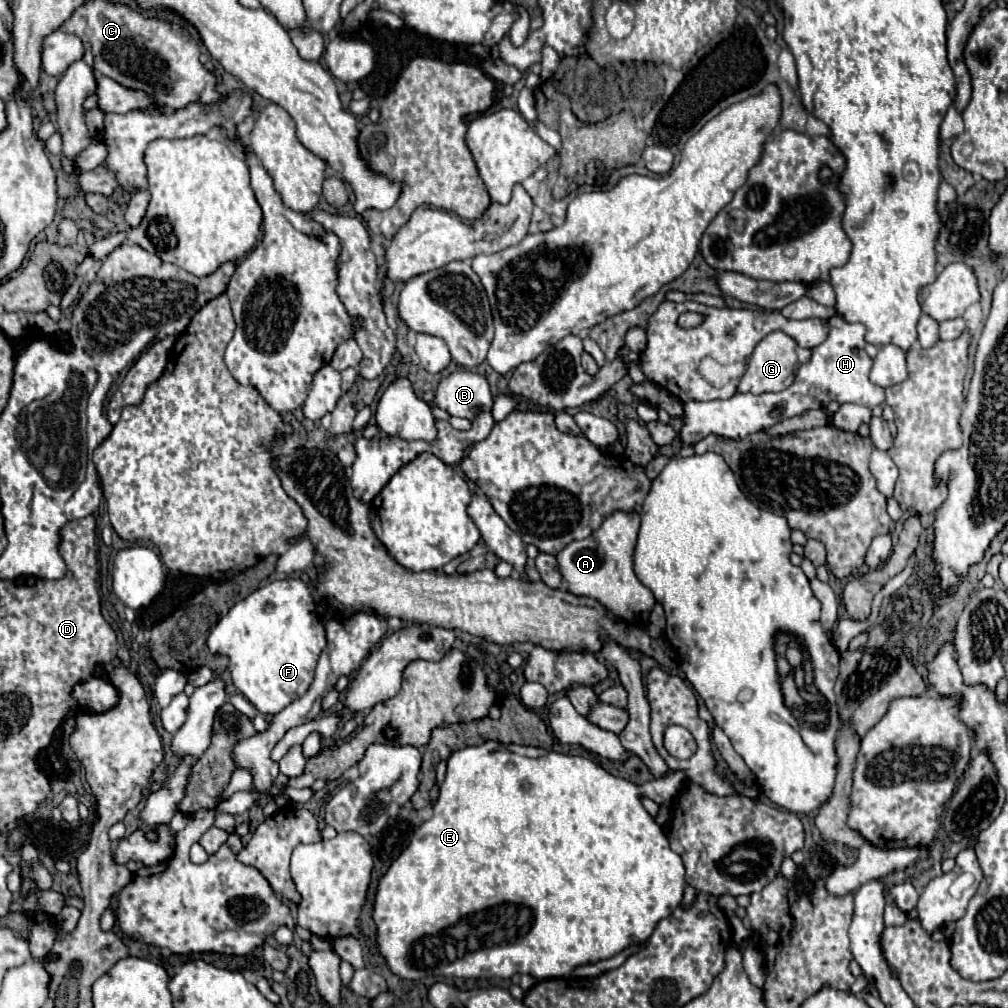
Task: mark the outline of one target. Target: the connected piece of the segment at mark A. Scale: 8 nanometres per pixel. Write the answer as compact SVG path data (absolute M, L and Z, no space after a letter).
M614 512L602 522L596 532L592 532L584 540L568 544L556 556L560 574L574 596L600 600L600 604L604 604L604 608L608 608L612 616L630 624L646 622L656 604L650 588L640 584L634 572L634 546L638 538L638 528L640 516L636 512Z

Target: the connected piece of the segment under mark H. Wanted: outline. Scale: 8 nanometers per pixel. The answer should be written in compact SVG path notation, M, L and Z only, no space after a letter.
M832 316L828 320L830 332L828 338L812 350L812 360L808 364L802 364L796 380L792 386L788 386L782 392L764 392L764 394L734 394L726 400L708 400L708 402L684 402L684 416L682 416L682 428L680 428L680 440L686 446L696 444L698 440L706 438L708 434L742 440L748 434L760 432L770 428L772 424L800 416L802 412L810 408L824 408L830 400L836 400L838 404L854 402L862 404L866 408L874 408L878 404L884 404L884 388L872 384L868 380L872 358L864 352L864 326L846 322L840 316Z

